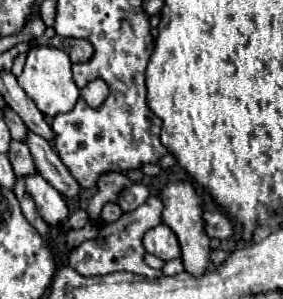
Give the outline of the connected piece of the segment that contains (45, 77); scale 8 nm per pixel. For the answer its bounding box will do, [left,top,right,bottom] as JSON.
[17,46,79,118]

